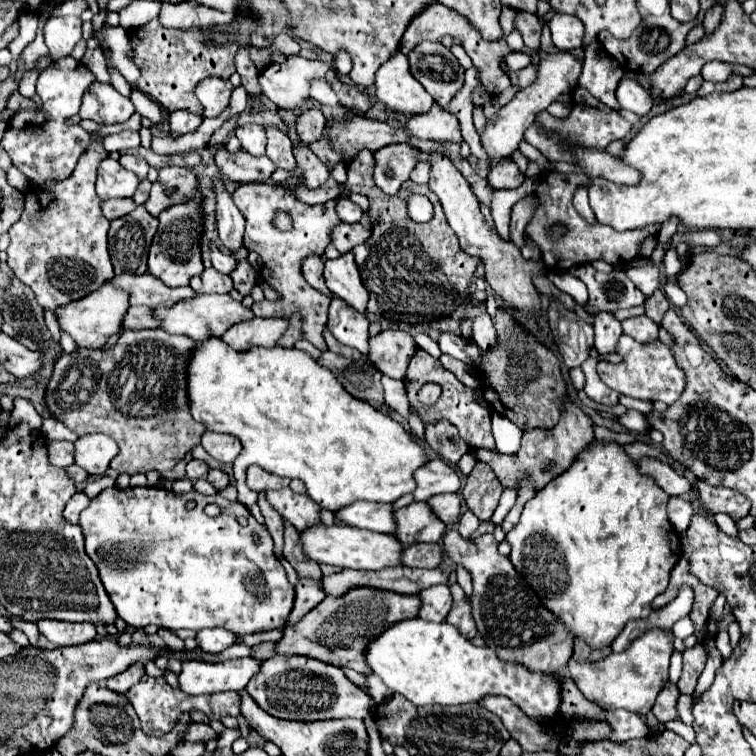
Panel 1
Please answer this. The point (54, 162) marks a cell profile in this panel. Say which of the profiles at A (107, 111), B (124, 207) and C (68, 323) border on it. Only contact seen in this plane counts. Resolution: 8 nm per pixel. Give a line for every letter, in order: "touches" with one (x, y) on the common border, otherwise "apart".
A: touches (83, 95)
B: apart
C: apart

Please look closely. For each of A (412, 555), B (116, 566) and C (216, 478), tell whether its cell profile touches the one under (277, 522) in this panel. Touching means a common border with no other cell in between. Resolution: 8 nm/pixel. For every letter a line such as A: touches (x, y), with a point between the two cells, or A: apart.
A: apart
B: touches (271, 538)
C: apart

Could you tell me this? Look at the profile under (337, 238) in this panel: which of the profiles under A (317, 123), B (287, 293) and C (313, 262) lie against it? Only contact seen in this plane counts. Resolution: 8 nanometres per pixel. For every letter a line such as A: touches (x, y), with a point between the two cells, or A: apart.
A: apart
B: touches (331, 231)
C: apart

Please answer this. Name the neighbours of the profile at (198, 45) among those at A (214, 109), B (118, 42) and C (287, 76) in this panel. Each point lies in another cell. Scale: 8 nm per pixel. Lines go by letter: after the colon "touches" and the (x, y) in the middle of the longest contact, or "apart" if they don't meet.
A: touches (200, 82)
B: touches (133, 59)
C: apart

